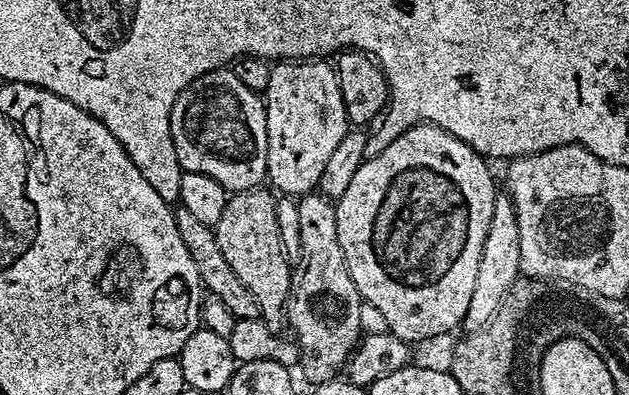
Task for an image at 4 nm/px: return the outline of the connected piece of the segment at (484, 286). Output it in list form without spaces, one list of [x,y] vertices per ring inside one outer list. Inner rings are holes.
[[[508,192],[497,193],[494,202],[494,216],[490,218],[486,244],[482,248],[482,260],[478,262],[478,280],[474,280],[474,293],[470,295],[470,308],[466,308],[466,316],[462,323],[465,331],[477,330],[490,324],[506,292],[510,292],[510,284],[514,284],[514,280],[521,277],[521,256],[518,216],[512,203],[512,195]]]

